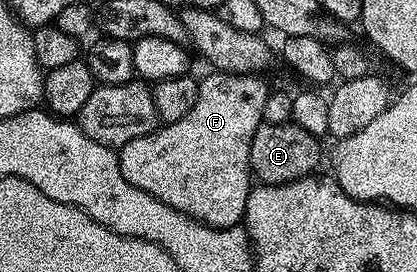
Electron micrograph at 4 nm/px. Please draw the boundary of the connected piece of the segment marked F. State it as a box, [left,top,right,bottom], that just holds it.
[117,70,272,228]

